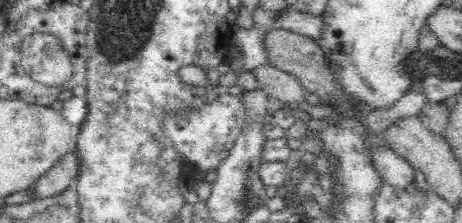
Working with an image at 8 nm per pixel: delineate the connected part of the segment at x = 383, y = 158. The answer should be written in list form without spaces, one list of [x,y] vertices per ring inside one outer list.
[[[393,150],[378,151],[372,159],[374,159],[374,167],[380,171],[384,182],[402,189],[414,183],[414,167]]]

